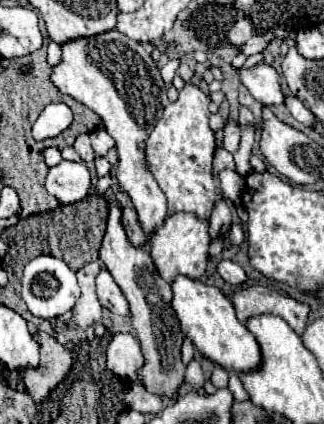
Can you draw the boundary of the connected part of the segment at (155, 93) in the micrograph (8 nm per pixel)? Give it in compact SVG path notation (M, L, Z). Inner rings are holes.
M116 29L92 37L70 39L60 47L62 59L52 67L50 81L64 95L70 95L102 117L104 127L114 137L120 155L116 175L118 183L130 195L140 227L146 233L146 241L150 241L166 221L166 197L144 165L144 137L148 137L152 125L160 119L164 105L168 105L166 85L160 71L142 43L124 37Z

